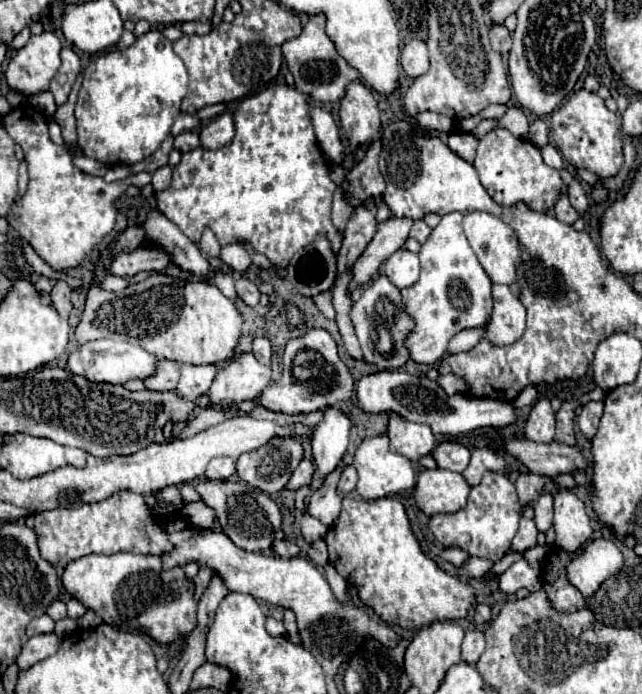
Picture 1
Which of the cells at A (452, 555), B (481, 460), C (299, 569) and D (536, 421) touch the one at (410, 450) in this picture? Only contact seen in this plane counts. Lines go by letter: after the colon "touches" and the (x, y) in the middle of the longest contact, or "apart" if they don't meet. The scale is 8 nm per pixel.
A: apart
B: apart
C: apart
D: apart

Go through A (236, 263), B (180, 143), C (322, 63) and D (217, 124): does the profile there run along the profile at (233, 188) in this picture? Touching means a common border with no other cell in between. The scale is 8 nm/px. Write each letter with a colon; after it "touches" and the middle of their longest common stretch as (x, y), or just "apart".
A: touches (230, 242)
B: touches (191, 150)
C: touches (304, 93)
D: touches (231, 139)

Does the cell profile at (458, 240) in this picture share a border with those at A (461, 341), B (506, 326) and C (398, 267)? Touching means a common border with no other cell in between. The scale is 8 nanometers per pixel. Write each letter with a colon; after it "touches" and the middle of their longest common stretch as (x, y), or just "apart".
A: touches (458, 332)
B: touches (492, 305)
C: touches (419, 273)

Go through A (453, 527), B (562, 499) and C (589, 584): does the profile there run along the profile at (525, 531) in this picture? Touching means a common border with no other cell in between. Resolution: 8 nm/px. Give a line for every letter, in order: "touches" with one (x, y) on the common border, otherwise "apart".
A: touches (516, 532)
B: apart
C: apart

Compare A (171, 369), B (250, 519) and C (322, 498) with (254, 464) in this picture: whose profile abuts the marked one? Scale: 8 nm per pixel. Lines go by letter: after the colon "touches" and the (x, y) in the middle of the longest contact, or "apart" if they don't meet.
A: apart
B: touches (253, 486)
C: apart

